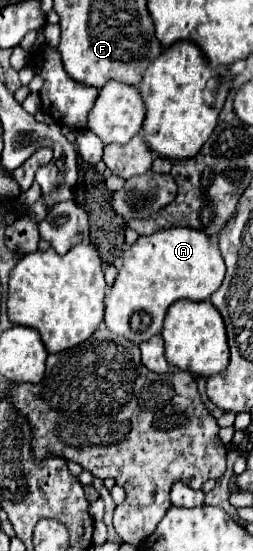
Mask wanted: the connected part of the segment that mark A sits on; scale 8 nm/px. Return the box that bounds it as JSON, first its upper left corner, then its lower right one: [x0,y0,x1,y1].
[104,228,226,344]

